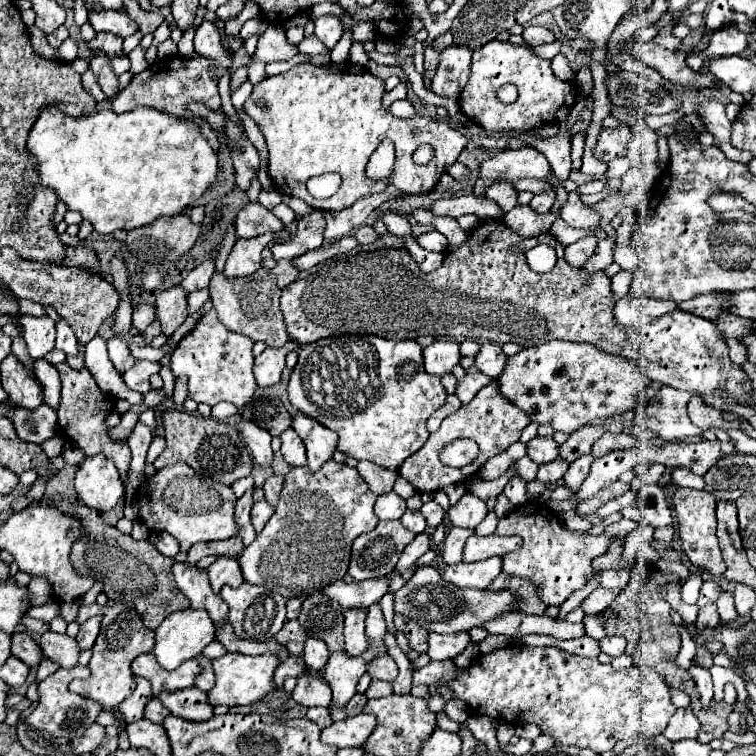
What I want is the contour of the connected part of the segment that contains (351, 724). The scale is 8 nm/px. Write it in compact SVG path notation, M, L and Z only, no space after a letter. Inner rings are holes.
M357 714L357 716L347 716L339 722L333 722L331 726L321 730L321 742L333 744L337 748L361 748L365 744L365 738L373 732L375 718L373 714Z

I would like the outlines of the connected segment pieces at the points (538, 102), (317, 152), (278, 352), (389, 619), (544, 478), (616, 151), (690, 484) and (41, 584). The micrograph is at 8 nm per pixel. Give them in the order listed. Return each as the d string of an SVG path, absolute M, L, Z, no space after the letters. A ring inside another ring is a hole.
M491 40L473 52L469 82L459 96L459 106L467 118L471 118L473 122L479 122L479 126L483 126L485 130L491 130L491 132L493 130L529 130L529 128L541 128L549 124L551 118L557 122L563 122L575 104L571 90L573 90L573 84L559 80L553 74L549 60L537 58L525 46L511 46L509 42ZM505 82L513 82L519 86L519 98L515 104L509 104L509 106L501 104L495 98L495 90Z
M353 62L327 66L299 64L285 74L267 76L255 84L243 110L257 122L265 136L269 176L275 190L327 212L343 210L365 194L381 192L385 184L395 184L403 194L425 194L433 190L445 172L443 168L453 164L465 148L467 138L443 120L423 118L419 114L409 120L395 118L381 106L383 92L385 82L375 78L365 66ZM257 100L265 100L267 108L259 108L255 104ZM413 130L417 130L417 134L413 134ZM383 138L391 138L395 144L393 174L387 180L371 180L365 176L365 166ZM421 144L431 144L435 150L433 160L423 166L413 162L413 152ZM323 172L337 172L341 176L341 188L329 200L317 200L305 188L311 174Z
M289 340L283 348L265 348L257 358L255 358L255 380L259 386L273 386L279 382L281 372L285 368L285 356L293 350L297 350L299 344Z
M387 592L381 600L381 608L383 608L383 614L385 614L385 622L387 622L387 628L395 634L395 626L393 626L393 592Z
M559 456L559 458L555 458L553 462L539 466L537 480L541 480L541 482L557 482L557 480L563 478L563 474L567 472L567 468L569 468L569 462L565 462L565 460Z
M627 126L603 128L597 138L597 146L593 148L593 156L601 162L611 162L613 158L625 156L625 148L631 140L631 130Z
M675 468L671 478L679 486L687 486L687 488L695 488L695 490L703 490L705 488L705 480L701 476L697 476L697 474L693 474L687 468Z
M33 576L33 580L29 582L29 592L31 592L33 606L41 606L53 600L53 590L45 576Z

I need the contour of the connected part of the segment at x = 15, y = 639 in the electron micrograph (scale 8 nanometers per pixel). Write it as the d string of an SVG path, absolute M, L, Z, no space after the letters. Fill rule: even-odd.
M15 632L11 636L11 654L17 656L19 660L23 660L27 666L35 666L45 658L41 648L37 646L37 642L25 632Z

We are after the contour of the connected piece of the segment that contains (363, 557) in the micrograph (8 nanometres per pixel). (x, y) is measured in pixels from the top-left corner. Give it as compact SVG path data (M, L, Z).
M401 520L379 521L373 532L361 534L353 542L349 574L353 580L385 576L395 568L403 548L415 538Z

